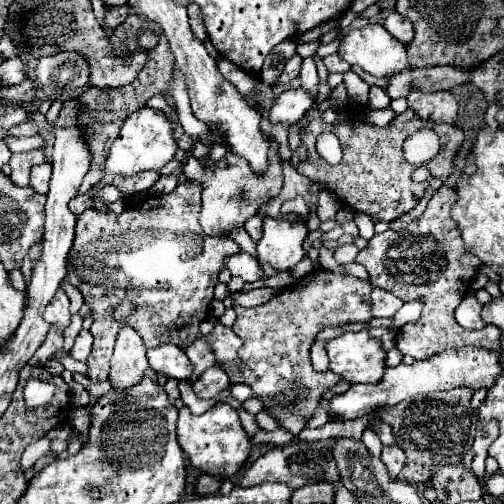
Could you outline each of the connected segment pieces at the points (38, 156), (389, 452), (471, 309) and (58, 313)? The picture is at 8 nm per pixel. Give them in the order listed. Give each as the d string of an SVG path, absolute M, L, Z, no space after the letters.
M29 150L29 152L21 152L21 154L13 154L9 160L11 166L11 180L19 186L27 186L29 184L29 170L35 164L43 164L45 156L43 150Z
M385 446L381 452L381 460L389 466L391 478L397 478L397 474L405 466L405 452L399 446Z
M473 294L463 298L463 302L455 310L455 318L457 318L459 326L463 326L467 330L479 330L485 326L483 318L481 318L481 304L475 300Z
M59 288L53 296L53 300L45 306L43 318L51 324L57 324L59 328L65 328L71 322L71 314L69 314L69 298L67 294Z

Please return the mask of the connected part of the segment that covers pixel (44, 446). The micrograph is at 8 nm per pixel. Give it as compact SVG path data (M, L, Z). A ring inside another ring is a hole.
M37 438L35 442L31 442L27 448L25 448L25 452L23 452L23 456L21 456L21 468L23 470L27 470L27 468L31 468L45 452L49 452L49 438Z

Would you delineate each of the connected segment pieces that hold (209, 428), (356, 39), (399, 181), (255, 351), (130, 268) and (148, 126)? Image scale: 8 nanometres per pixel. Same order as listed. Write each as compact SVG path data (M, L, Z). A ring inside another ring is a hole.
M217 404L199 416L191 414L191 410L183 406L179 410L179 420L177 420L177 442L195 468L219 478L233 476L245 464L251 452L251 440L245 428L241 426L237 410L231 408L229 404Z
M369 24L365 28L357 28L351 30L339 46L339 56L349 62L349 64L359 64L365 72L373 74L373 76L393 76L401 70L405 70L407 64L407 52L405 52L405 44L395 40L381 24Z
M311 106L307 110L307 114L305 114L307 124L305 124L305 130L299 132L299 138L301 138L301 146L307 148L309 156L307 156L307 160L299 162L297 170L301 174L305 174L311 182L321 184L323 188L327 188L331 194L335 194L339 198L339 202L347 204L351 210L365 212L375 222L377 220L391 222L391 220L401 218L405 212L409 212L411 208L417 206L417 202L421 200L421 196L427 188L427 182L413 182L411 174L417 166L409 164L403 158L401 144L407 136L411 136L419 128L433 128L433 130L439 132L439 138L441 138L439 154L435 158L431 158L429 162L425 162L425 168L429 168L431 176L437 176L437 178L445 180L455 170L453 168L453 154L459 150L459 146L465 140L461 128L457 128L453 124L437 124L437 122L431 122L431 120L423 120L411 108L407 108L403 114L399 114L387 128L369 124L361 110L351 110L347 114L349 116L339 124L325 124L321 120L321 114L319 114L317 108ZM321 132L333 132L341 142L343 160L337 166L331 166L329 162L325 162L315 150L315 138Z
M313 270L303 280L287 286L281 294L267 304L243 308L233 304L237 320L233 332L243 338L241 354L245 368L241 376L231 376L231 382L243 382L251 386L255 398L259 398L271 416L275 416L283 428L297 436L305 422L313 416L315 404L325 388L331 388L341 380L333 372L315 372L309 360L309 350L315 334L325 326L339 326L343 322L367 324L371 316L371 290L367 280L333 274L329 270ZM285 404L297 404L297 408L285 408Z
M189 180L179 184L171 194L149 196L137 208L127 208L123 214L97 212L91 208L79 216L64 280L83 292L83 298L87 300L93 313L93 324L89 331L94 341L92 352L87 358L87 376L91 380L107 380L115 336L119 332L119 326L123 324L133 324L147 348L155 348L159 344L175 344L183 348L197 338L199 322L207 318L209 304L213 300L213 288L217 284L217 274L223 268L223 260L239 252L239 244L229 236L203 234L199 226L201 190L201 182ZM125 298L133 298L137 308L125 322L115 322L111 316L113 308Z
M141 108L127 116L127 120L121 126L119 136L115 138L109 156L105 160L103 176L113 176L113 174L137 174L139 171L157 170L163 168L177 152L177 144L171 136L171 124L169 120L153 110L153 108Z

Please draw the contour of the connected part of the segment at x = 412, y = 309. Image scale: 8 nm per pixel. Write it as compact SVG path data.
M420 300L405 303L393 316L393 327L399 329L405 323L419 319L423 305Z

